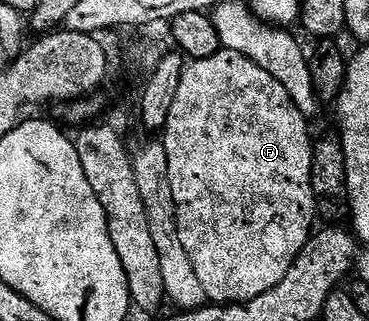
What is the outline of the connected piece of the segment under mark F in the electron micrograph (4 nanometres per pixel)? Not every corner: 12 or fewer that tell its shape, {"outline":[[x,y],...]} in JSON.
{"outline":[[222,48],[161,143],[211,302],[288,275],[316,222],[307,114]]}

